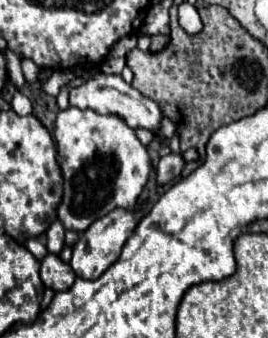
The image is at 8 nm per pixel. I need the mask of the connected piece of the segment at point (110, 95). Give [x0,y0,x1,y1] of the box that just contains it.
[70,67,160,133]

